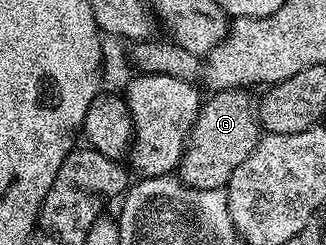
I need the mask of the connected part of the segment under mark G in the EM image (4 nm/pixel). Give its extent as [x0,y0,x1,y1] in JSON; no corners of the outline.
[178,88,262,190]

